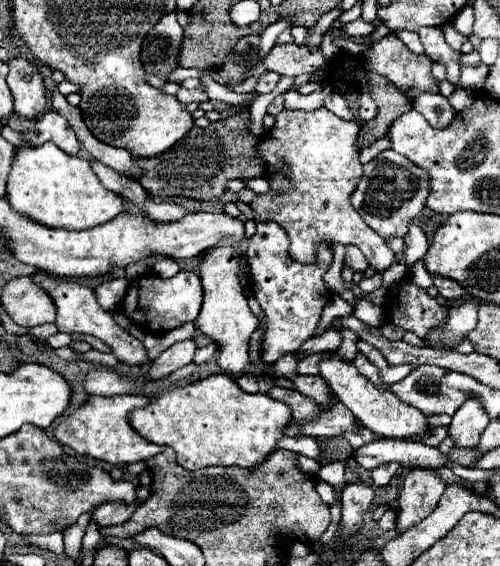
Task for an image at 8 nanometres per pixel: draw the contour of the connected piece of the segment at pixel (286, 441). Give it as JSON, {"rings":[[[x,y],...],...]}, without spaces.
{"rings":[[[283,438],[281,442],[279,442],[279,446],[277,448],[287,448],[287,450],[293,450],[293,452],[297,452],[297,454],[303,454],[303,456],[307,456],[307,458],[313,458],[313,460],[321,460],[323,458],[323,454],[321,454],[321,450],[317,448],[317,444],[315,444],[315,440],[313,438]]]}

